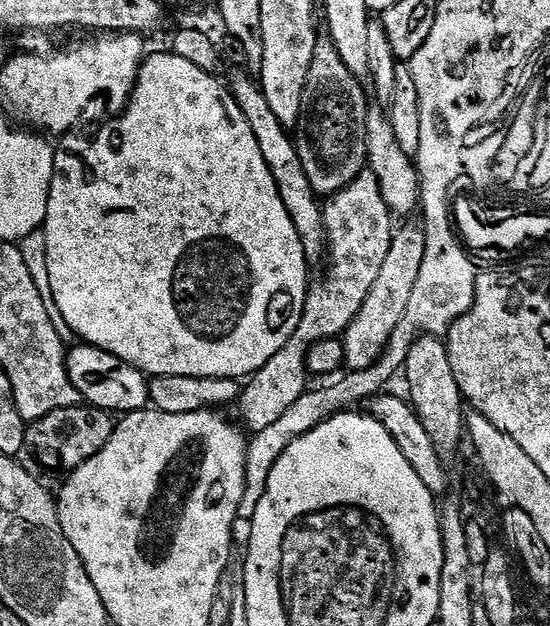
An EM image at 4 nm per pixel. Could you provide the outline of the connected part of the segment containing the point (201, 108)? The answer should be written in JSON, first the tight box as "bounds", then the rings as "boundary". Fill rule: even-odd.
{"bounds":[42,50,310,380],"boundary":[[[171,50],[156,52],[153,56],[151,53],[140,65],[140,73],[136,76],[136,89],[132,91],[132,95],[128,98],[128,107],[123,109],[119,116],[107,121],[109,124],[93,138],[92,145],[85,150],[84,156],[71,156],[70,153],[63,152],[63,150],[56,153],[54,178],[50,186],[50,198],[46,206],[46,218],[42,229],[46,234],[46,266],[50,270],[51,303],[54,305],[58,316],[58,311],[60,311],[61,317],[59,316],[59,319],[61,321],[64,319],[80,335],[79,339],[83,343],[93,344],[96,348],[101,348],[118,358],[122,358],[122,362],[134,366],[149,378],[169,376],[170,374],[178,374],[186,378],[226,378],[227,380],[251,378],[259,368],[266,366],[266,362],[270,362],[270,358],[274,358],[274,354],[278,354],[278,350],[282,350],[282,346],[286,346],[286,342],[290,342],[294,330],[302,318],[302,310],[308,297],[310,265],[304,253],[302,242],[298,238],[298,230],[294,230],[294,222],[282,202],[282,194],[278,194],[274,174],[270,174],[270,166],[266,166],[266,158],[262,158],[262,150],[258,150],[258,138],[254,138],[254,130],[250,130],[250,122],[246,122],[246,114],[242,114],[242,110],[231,91],[225,85],[223,88],[216,79],[217,77],[213,73],[198,70],[198,66],[194,66],[194,62],[186,62],[186,58],[178,58],[176,53]]]}

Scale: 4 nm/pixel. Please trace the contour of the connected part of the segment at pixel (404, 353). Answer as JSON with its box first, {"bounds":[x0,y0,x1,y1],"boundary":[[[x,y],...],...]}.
{"bounds":[238,211,476,522],"boundary":[[[429,211],[428,217],[422,221],[424,237],[426,238],[426,258],[422,258],[422,270],[418,270],[418,282],[414,282],[414,294],[410,294],[410,306],[406,306],[406,314],[402,322],[390,334],[390,342],[380,355],[366,370],[345,371],[339,378],[333,379],[333,384],[325,388],[313,387],[306,390],[266,430],[255,433],[248,440],[248,457],[246,458],[246,490],[242,494],[242,502],[238,506],[238,517],[241,521],[250,522],[258,510],[258,502],[262,502],[262,494],[266,494],[266,482],[270,482],[270,470],[274,470],[274,462],[298,438],[302,438],[310,430],[314,430],[323,420],[329,420],[331,416],[345,410],[357,407],[359,400],[368,400],[372,395],[383,393],[395,376],[399,377],[404,371],[404,363],[410,358],[410,350],[414,342],[421,336],[447,337],[453,322],[462,318],[470,310],[470,306],[476,297],[476,282],[470,282],[468,272],[470,266],[462,266],[465,258],[454,258],[454,241],[458,236],[450,236],[450,229],[454,225],[444,217],[441,212]]]}

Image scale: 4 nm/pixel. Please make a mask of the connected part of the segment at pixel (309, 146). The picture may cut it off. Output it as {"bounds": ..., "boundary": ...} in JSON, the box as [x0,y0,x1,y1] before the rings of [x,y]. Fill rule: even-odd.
{"bounds":[294,38,370,198],"boundary":[[[328,38],[317,39],[316,49],[314,50],[314,62],[310,62],[310,74],[308,75],[308,81],[306,82],[306,90],[304,91],[304,110],[301,115],[300,122],[298,125],[298,131],[295,133],[294,139],[296,141],[296,149],[298,150],[298,154],[302,158],[302,166],[305,167],[306,169],[306,176],[310,178],[310,186],[312,187],[312,189],[314,189],[314,191],[316,191],[317,196],[321,198],[330,198],[336,192],[341,192],[343,188],[345,188],[346,186],[350,186],[350,182],[354,182],[354,178],[358,178],[358,174],[360,172],[363,172],[365,171],[365,169],[368,168],[368,147],[366,146],[366,122],[368,121],[368,110],[370,107],[370,101],[368,101],[369,93],[366,91],[366,88],[365,88],[366,93],[364,93],[364,88],[360,84],[363,84],[361,77],[358,77],[355,74],[353,74],[353,72],[351,72],[351,70],[348,69],[348,67],[346,66],[346,62],[342,62],[342,54],[338,54],[338,50],[336,49],[335,46],[332,45],[331,40]]]}

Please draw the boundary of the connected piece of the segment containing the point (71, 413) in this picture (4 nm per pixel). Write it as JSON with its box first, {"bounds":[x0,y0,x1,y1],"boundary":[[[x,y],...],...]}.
{"bounds":[24,402,114,470],"boundary":[[[81,402],[69,408],[59,408],[42,418],[31,421],[26,427],[24,447],[44,468],[65,468],[71,470],[82,466],[106,442],[110,442],[114,420],[103,408],[93,408]]]}

